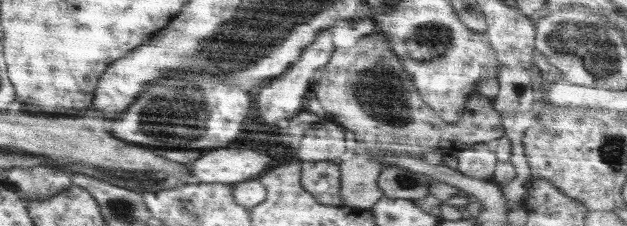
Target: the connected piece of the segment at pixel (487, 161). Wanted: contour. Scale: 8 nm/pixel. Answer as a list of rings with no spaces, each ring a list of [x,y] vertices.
[[[477,143],[452,150],[458,160],[459,173],[490,180],[497,164],[496,154],[486,143]]]

